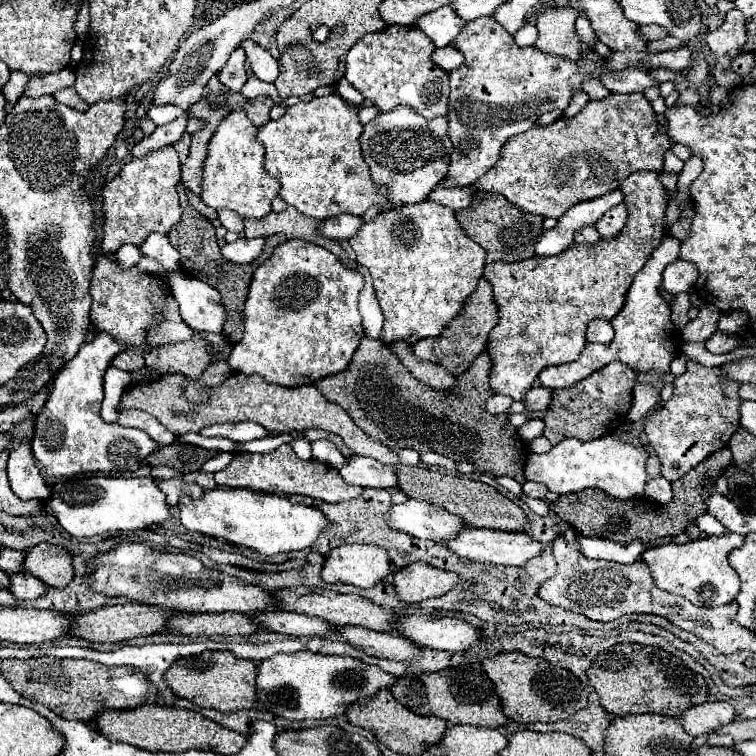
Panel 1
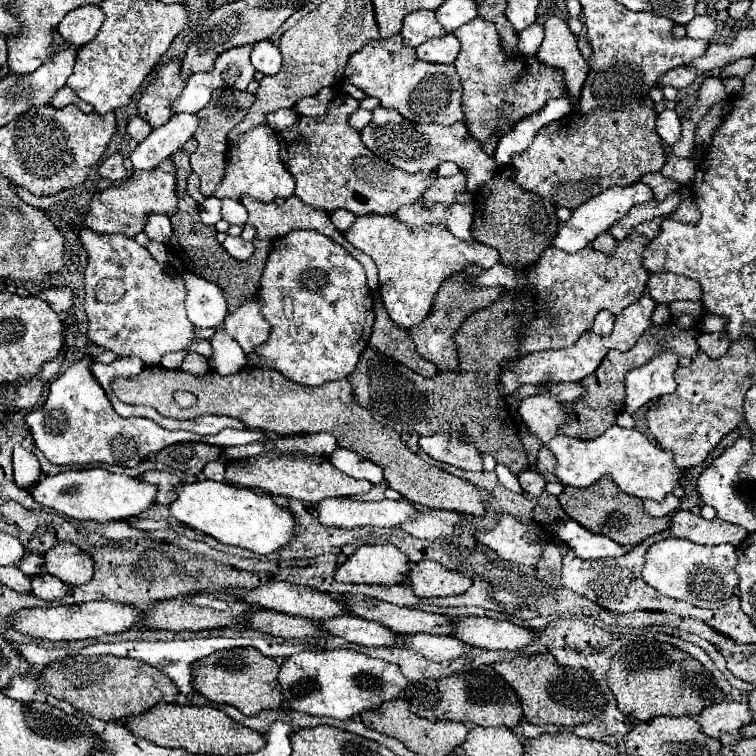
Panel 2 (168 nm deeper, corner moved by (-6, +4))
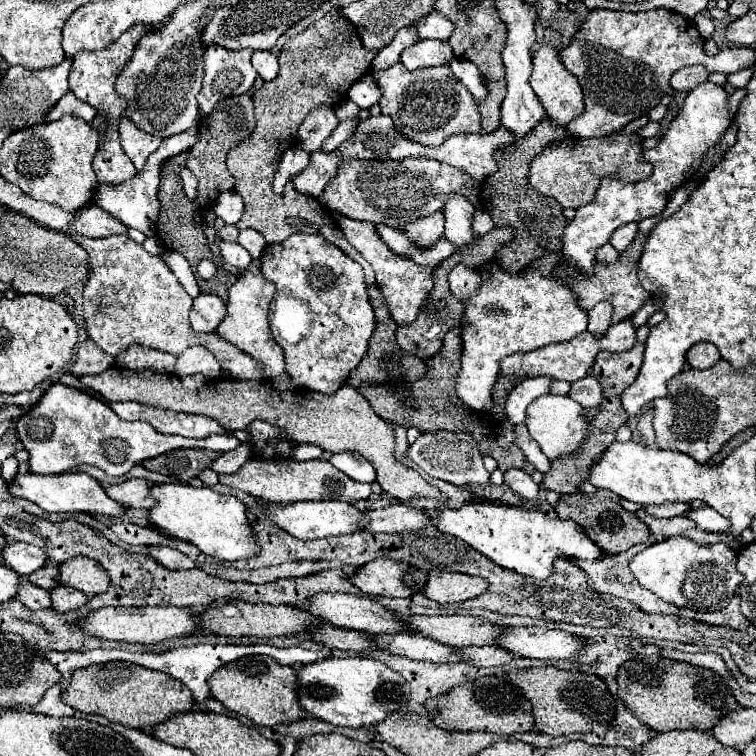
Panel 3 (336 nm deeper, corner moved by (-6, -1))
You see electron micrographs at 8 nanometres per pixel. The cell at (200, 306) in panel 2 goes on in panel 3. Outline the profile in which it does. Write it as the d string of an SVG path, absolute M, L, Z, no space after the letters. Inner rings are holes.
M201 293L193 301L189 321L191 321L193 331L197 331L197 333L213 333L217 329L217 325L221 323L221 319L225 317L225 313L227 313L225 303L217 295L203 295Z

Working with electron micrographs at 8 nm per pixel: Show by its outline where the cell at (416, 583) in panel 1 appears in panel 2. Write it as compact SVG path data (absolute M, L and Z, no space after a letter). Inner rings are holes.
M421 560L411 566L409 570L409 584L419 598L431 598L431 596L455 596L463 594L471 588L471 578L447 570L441 564L433 560Z

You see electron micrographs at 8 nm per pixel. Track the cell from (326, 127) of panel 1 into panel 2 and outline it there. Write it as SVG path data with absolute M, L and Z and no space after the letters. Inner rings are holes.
M349 94L335 96L327 104L327 112L321 118L315 116L299 116L299 120L277 132L277 142L281 148L281 162L289 170L289 174L295 178L295 194L311 208L319 208L325 212L333 212L337 208L351 210L355 216L363 214L395 214L401 206L417 202L423 192L427 192L429 184L433 184L433 178L429 176L409 176L397 168L393 168L389 162L375 158L375 154L361 142L361 136L355 128L349 128L349 116L359 108L359 102L353 100Z

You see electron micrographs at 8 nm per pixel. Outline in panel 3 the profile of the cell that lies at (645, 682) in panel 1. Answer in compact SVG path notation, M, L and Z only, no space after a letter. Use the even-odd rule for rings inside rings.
M651 655L623 663L617 673L617 683L619 697L625 701L627 709L655 731L709 731L727 713L739 707L737 699L733 697L733 691L729 689L725 679L721 679L715 671L665 659L661 655Z

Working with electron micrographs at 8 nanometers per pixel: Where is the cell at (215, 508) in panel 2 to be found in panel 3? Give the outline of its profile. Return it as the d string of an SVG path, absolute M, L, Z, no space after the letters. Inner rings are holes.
M183 483L151 485L149 493L157 503L147 511L147 517L159 533L193 543L201 553L223 561L237 561L249 557L249 553L257 553L253 533L249 533L247 509L237 497L215 493L209 487L195 489Z

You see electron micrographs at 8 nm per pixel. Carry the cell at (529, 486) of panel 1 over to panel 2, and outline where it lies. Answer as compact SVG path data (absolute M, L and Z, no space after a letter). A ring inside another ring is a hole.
M529 470L519 474L519 484L523 486L523 490L527 494L533 494L533 496L541 496L545 490L545 478L541 474L529 472Z

